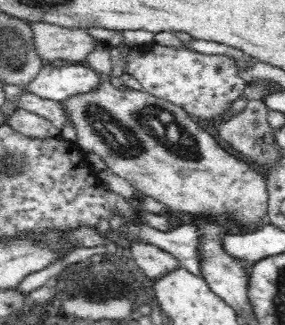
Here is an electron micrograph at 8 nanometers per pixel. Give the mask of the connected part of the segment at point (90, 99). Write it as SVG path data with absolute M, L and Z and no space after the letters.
M108 81L102 82L94 91L70 96L64 101L43 99L23 92L17 106L45 118L60 130L72 124L79 148L98 154L108 168L128 180L138 194L152 196L166 204L169 212L188 212L193 217L229 214L231 222L240 226L266 223L269 194L262 170L258 170L254 162L243 162L230 155L230 150L226 150L226 146L222 146L206 126L202 126L202 121L186 115L182 107L146 92L118 90Z

